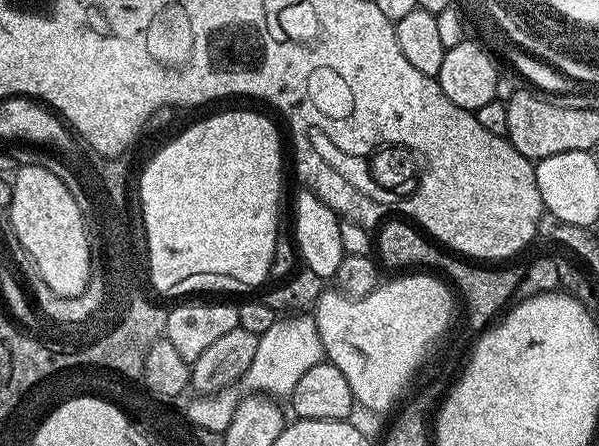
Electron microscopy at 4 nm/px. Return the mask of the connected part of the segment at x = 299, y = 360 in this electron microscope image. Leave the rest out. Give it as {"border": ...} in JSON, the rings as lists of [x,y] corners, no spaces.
{"border":[[[282,316],[275,320],[272,328],[268,328],[268,332],[258,335],[256,360],[252,360],[244,382],[254,390],[260,389],[276,396],[288,396],[296,388],[296,380],[300,380],[300,376],[304,376],[308,368],[316,368],[316,364],[323,360],[322,334],[313,317]]]}

